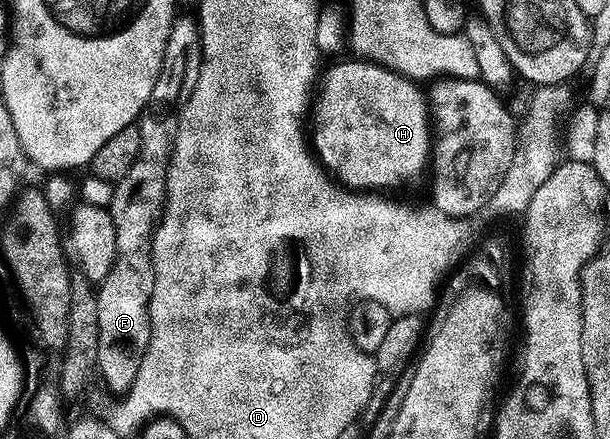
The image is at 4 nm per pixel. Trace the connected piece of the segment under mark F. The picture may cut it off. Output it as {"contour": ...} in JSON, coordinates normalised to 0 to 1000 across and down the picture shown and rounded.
{"contour":[[[287,39],[275,73],[275,100],[269,100],[262,173],[256,173],[246,232],[223,280],[230,301],[230,346],[223,353],[223,374],[210,383],[210,401],[185,417],[187,444],[177,476],[190,519],[190,579],[177,629],[166,636],[157,661],[164,729],[159,850],[164,861],[167,852],[169,866],[192,893],[205,893],[216,875],[243,793],[246,677],[252,645],[246,558],[252,544],[252,517],[272,469],[272,403],[289,319],[292,255],[308,219],[315,219],[315,200],[321,200],[330,144],[331,73],[323,48],[316,39]]]}

